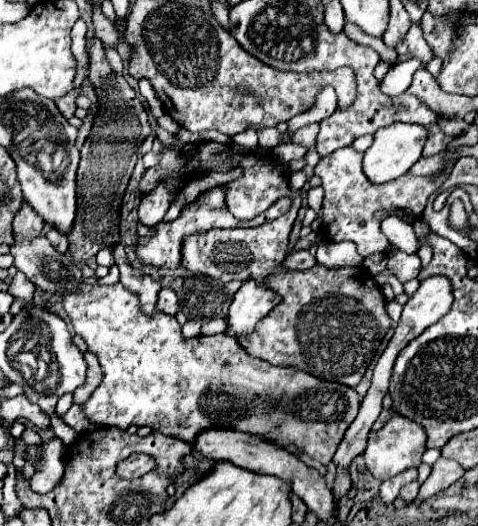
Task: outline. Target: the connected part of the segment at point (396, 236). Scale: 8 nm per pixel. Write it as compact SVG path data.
M387 217L381 223L381 231L393 243L393 247L397 247L399 251L409 253L409 255L415 255L417 253L419 241L415 239L413 227L407 221L403 221L399 217Z

